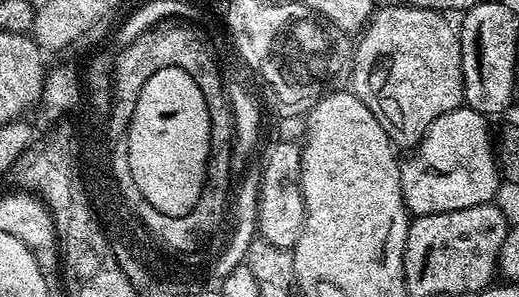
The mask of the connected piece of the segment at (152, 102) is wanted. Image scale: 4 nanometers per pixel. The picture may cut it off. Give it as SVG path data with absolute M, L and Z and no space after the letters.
M177 68L150 74L138 94L128 128L130 174L146 202L169 214L191 210L204 189L211 150L210 114L198 82Z

